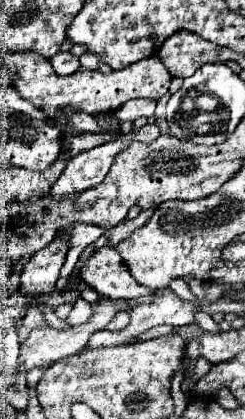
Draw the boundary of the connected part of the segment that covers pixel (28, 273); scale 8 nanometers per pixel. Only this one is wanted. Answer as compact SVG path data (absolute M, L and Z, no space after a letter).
M56 237L44 249L36 251L22 269L20 291L22 293L50 293L60 277L64 257L68 253L68 237Z

